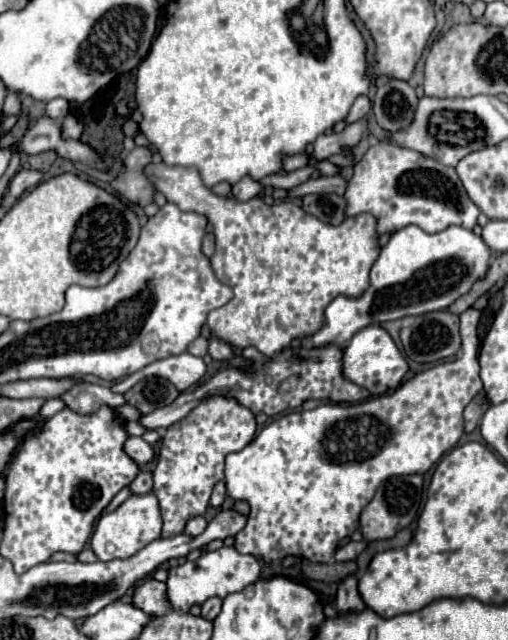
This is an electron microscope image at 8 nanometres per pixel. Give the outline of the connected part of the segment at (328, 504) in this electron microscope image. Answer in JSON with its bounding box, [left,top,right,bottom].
[226,307,484,563]

